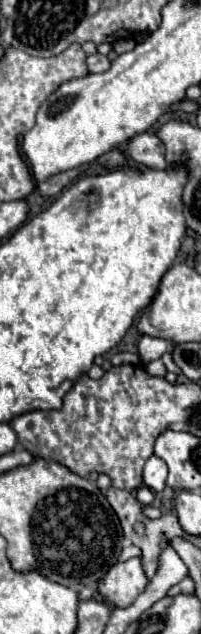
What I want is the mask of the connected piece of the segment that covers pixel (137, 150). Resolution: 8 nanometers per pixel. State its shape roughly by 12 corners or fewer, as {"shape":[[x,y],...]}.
{"shape":[[155,132],[133,136],[125,156],[135,164],[165,168],[165,148]]}

